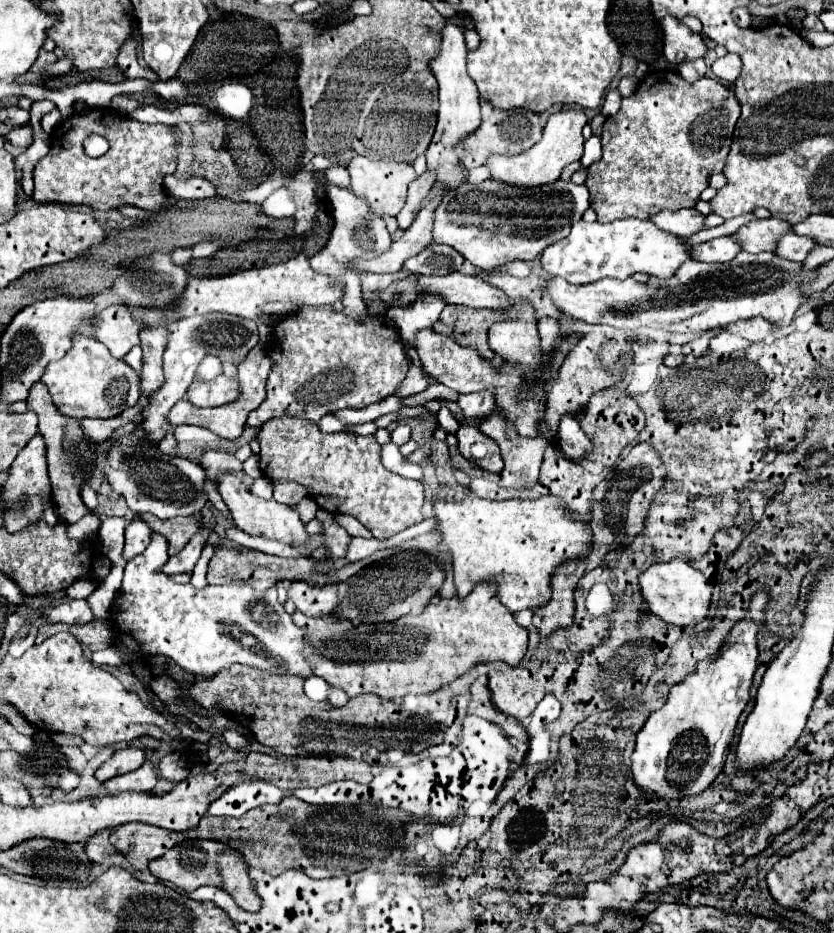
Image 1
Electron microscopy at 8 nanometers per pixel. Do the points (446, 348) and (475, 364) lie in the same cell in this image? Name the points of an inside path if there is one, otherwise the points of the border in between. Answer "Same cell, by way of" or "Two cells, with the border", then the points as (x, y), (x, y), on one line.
Same cell, by way of (451, 346)

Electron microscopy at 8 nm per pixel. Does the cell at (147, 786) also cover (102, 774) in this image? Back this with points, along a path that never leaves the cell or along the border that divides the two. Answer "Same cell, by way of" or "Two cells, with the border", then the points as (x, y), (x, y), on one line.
Two cells, with the border (103, 783), (115, 776), (127, 775), (133, 770), (138, 770), (146, 762), (146, 751)

